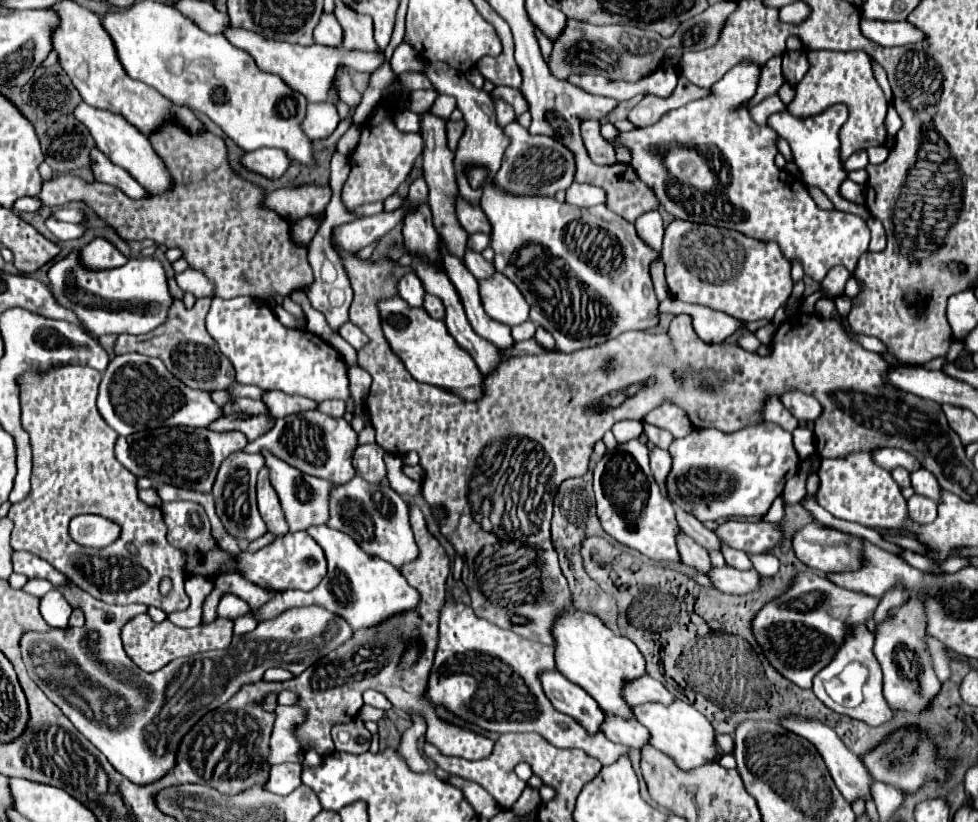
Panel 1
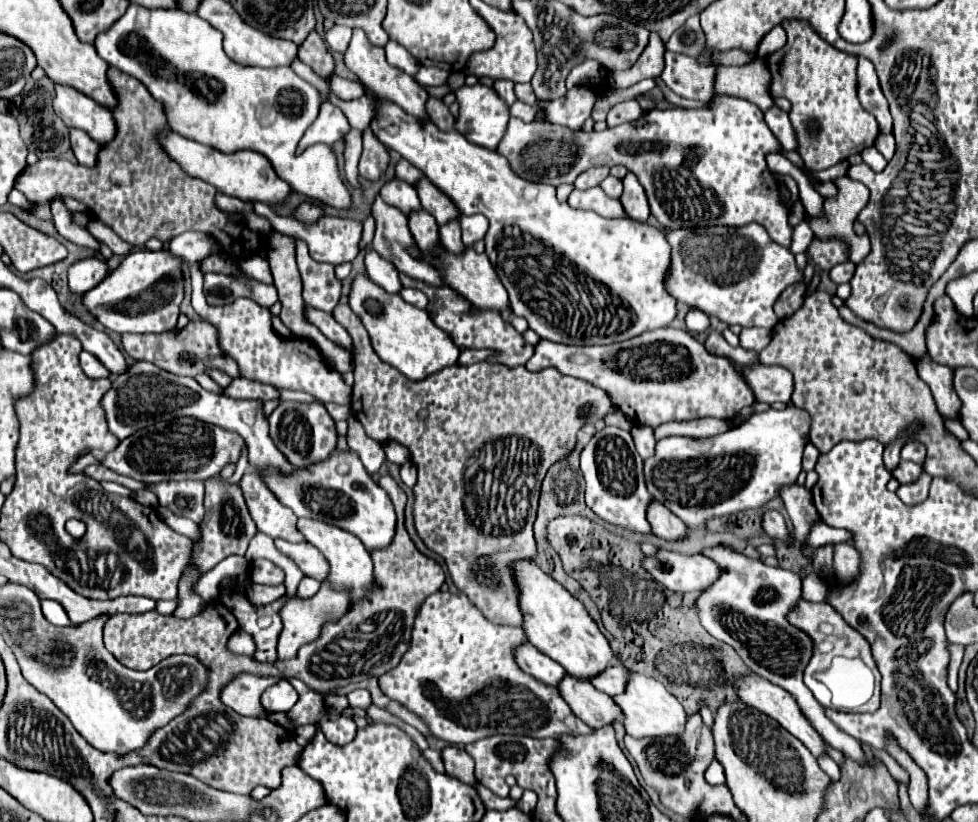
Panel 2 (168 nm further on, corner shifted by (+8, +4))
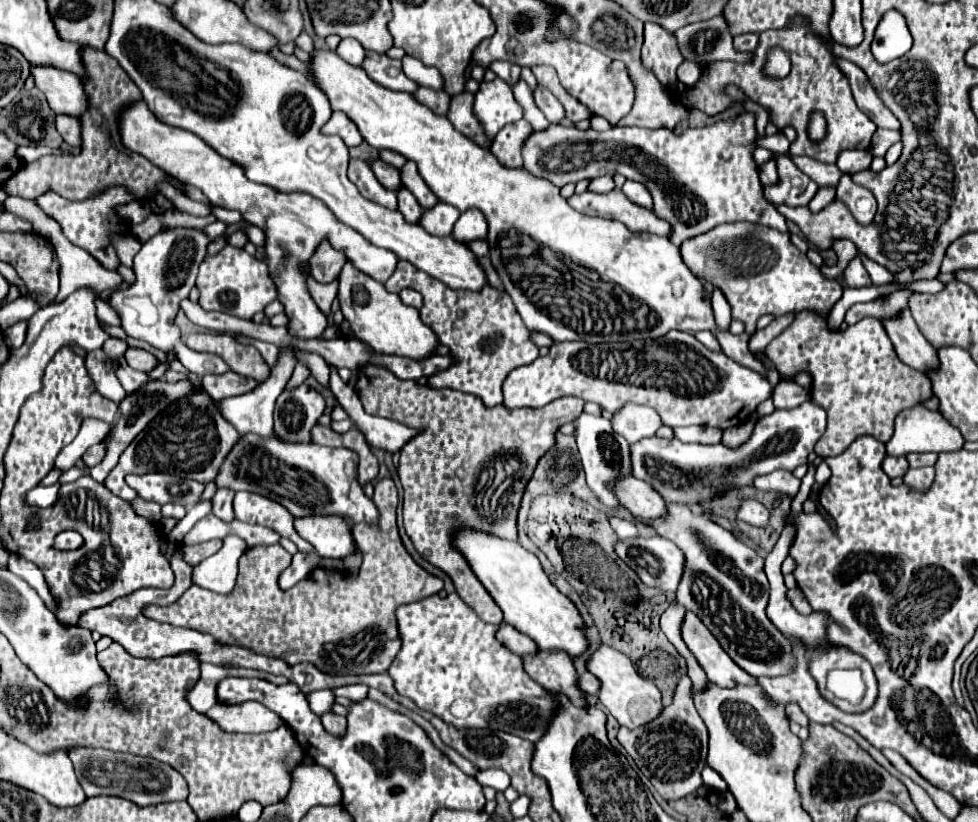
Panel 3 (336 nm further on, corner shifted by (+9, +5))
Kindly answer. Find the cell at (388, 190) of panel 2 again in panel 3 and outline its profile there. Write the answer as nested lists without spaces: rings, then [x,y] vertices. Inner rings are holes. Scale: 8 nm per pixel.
[[[381,159],[375,161],[371,169],[373,169],[377,181],[379,181],[385,189],[389,189],[389,191],[399,191],[399,189],[403,187],[401,171],[399,171],[399,169],[393,169],[393,167],[387,165],[385,161],[381,161]]]

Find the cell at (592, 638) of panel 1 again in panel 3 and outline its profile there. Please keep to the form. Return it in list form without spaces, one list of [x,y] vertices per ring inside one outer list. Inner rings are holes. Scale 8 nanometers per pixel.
[[[463,531],[455,535],[455,545],[467,557],[471,569],[475,569],[479,581],[491,593],[501,607],[505,621],[529,635],[541,651],[565,651],[571,657],[579,657],[589,649],[585,637],[585,623],[575,603],[563,595],[545,575],[539,559],[523,549],[515,541],[505,541],[479,531]]]

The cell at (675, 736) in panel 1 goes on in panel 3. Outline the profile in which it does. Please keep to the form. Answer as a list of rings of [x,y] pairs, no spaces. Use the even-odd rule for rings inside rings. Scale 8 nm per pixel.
[[[601,645],[601,649],[591,657],[591,661],[587,663],[589,671],[595,673],[595,677],[601,679],[601,693],[599,699],[601,703],[607,707],[607,711],[619,721],[621,727],[627,729],[637,729],[643,727],[647,723],[651,723],[653,719],[657,719],[663,711],[663,701],[661,701],[661,691],[659,687],[645,679],[629,661],[627,655]]]

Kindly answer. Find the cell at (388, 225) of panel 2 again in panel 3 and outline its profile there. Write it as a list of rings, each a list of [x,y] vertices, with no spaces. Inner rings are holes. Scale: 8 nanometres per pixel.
[[[361,159],[349,161],[349,179],[357,185],[359,193],[365,199],[375,201],[387,209],[397,209],[397,195],[393,191],[387,191],[385,187],[381,187],[375,173],[369,169],[369,165],[365,161],[361,161]]]

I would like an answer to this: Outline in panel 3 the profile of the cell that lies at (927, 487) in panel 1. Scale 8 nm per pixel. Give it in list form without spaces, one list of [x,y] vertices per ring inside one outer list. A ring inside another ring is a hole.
[[[885,457],[883,461],[883,471],[893,479],[893,477],[903,477],[909,469],[909,463],[905,457]]]

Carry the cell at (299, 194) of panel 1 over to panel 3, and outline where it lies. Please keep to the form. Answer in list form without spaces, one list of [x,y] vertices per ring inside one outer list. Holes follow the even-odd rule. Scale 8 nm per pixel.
[[[163,185],[163,195],[167,195],[173,205],[179,209],[179,211],[185,211],[185,213],[191,213],[191,215],[197,215],[197,217],[205,217],[211,213],[211,207],[203,201],[193,201],[193,199],[187,199],[185,195],[179,195],[171,185]]]

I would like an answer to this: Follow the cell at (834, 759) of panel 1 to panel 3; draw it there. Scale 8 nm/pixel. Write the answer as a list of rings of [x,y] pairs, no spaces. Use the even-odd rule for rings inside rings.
[[[689,613],[685,615],[683,621],[683,629],[681,629],[683,641],[687,643],[689,651],[695,655],[695,659],[699,661],[699,665],[705,669],[707,679],[719,687],[729,687],[733,689],[733,685],[751,685],[763,691],[759,679],[755,675],[745,673],[745,669],[741,669],[719,645],[719,641],[709,633],[709,629],[705,629],[705,625],[699,621],[697,615]]]

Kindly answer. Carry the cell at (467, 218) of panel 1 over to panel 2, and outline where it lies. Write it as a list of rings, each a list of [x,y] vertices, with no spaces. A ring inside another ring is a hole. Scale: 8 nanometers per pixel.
[[[420,178],[416,182],[416,190],[418,190],[418,198],[420,198],[422,208],[426,212],[430,212],[440,226],[450,222],[450,218],[460,216],[458,208],[450,202],[450,198],[446,198],[446,194],[442,194],[434,184],[430,184],[428,178]]]

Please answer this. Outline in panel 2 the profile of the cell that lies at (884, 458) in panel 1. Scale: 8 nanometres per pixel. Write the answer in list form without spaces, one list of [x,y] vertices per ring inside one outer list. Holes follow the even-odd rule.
[[[918,440],[908,442],[902,448],[902,460],[910,460],[910,462],[916,462],[916,464],[922,464],[926,460],[926,446],[922,442],[918,442]]]

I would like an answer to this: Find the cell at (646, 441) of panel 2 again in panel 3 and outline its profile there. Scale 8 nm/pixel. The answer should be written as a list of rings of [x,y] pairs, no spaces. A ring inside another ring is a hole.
[[[625,405],[625,409],[617,411],[611,419],[613,429],[623,435],[629,443],[637,443],[645,437],[653,437],[661,427],[661,417],[655,409],[643,405]]]

